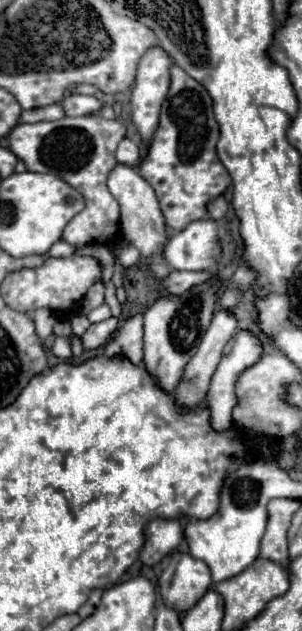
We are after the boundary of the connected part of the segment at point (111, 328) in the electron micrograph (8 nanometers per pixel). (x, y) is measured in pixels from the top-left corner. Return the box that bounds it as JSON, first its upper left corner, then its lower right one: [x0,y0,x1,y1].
[82,317,118,349]

